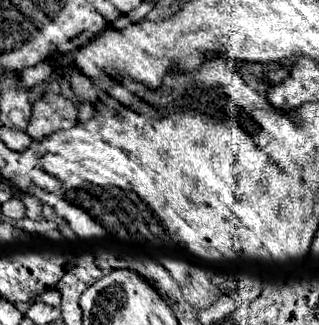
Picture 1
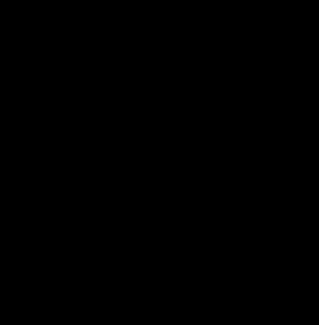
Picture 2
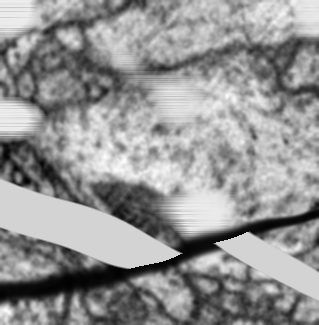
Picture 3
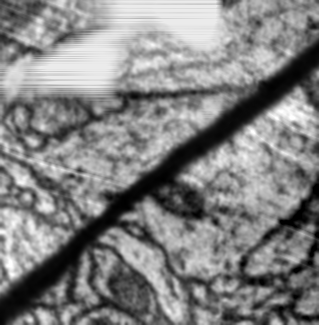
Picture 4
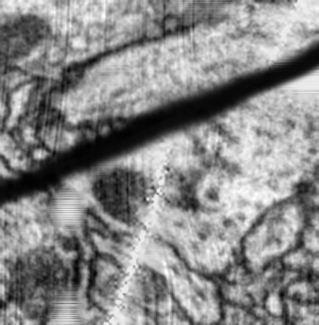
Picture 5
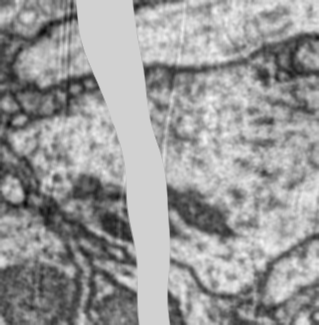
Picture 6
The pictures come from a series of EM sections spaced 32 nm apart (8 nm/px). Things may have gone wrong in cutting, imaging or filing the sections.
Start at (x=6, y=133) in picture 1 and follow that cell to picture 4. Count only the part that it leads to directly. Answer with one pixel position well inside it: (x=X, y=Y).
(x=34, y=140)

